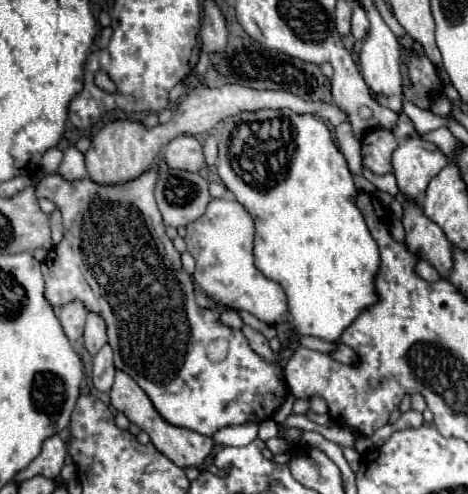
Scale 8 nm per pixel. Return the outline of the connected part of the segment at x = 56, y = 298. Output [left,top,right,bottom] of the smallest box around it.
[37,168,287,436]

